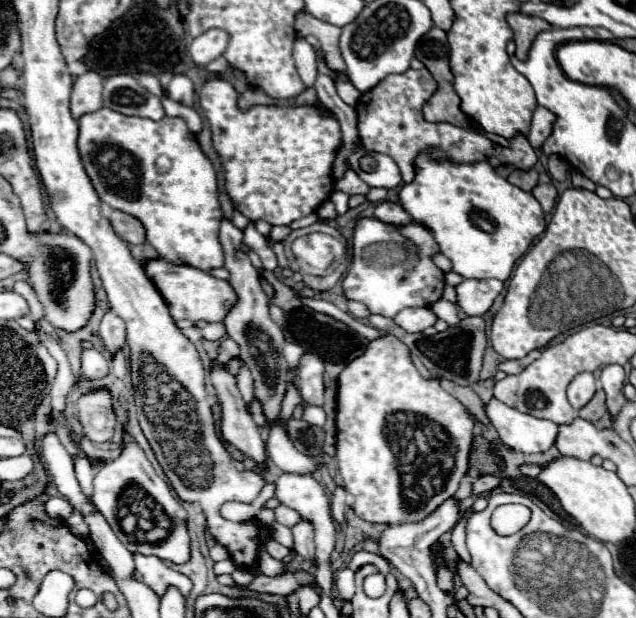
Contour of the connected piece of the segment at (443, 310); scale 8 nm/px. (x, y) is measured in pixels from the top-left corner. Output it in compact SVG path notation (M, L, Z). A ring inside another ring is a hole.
M439 299L437 303L433 303L431 305L431 309L435 311L435 315L439 317L439 319L443 319L447 325L457 325L459 323L459 317L457 317L457 307L453 305L453 303L449 303L449 301L445 301L445 299Z

